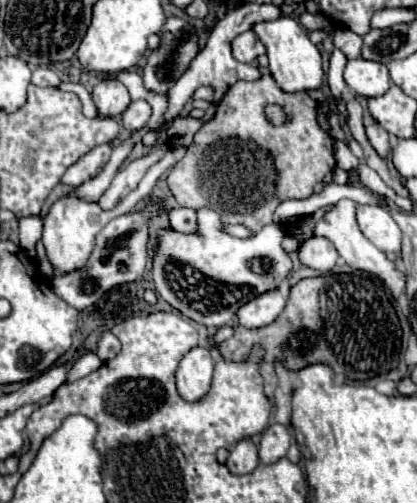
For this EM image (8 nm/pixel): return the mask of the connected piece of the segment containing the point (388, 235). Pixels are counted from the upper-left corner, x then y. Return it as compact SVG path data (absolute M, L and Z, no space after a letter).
M359 204L357 222L365 238L369 238L379 250L387 254L401 252L401 230L387 210L381 206Z

